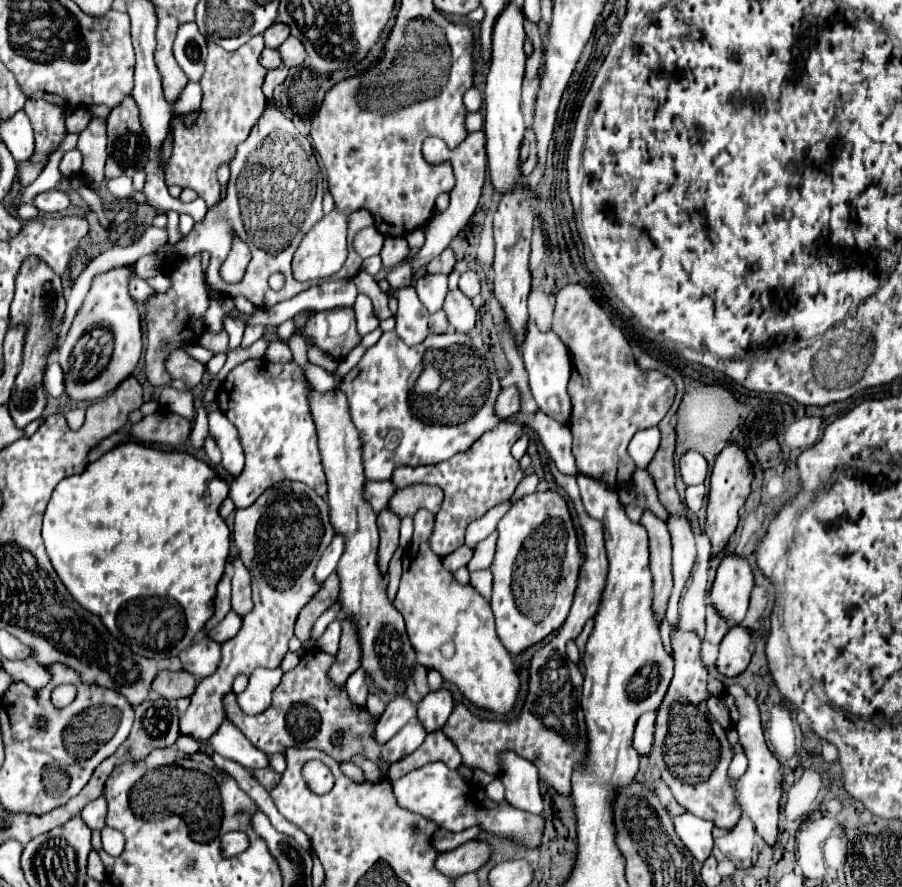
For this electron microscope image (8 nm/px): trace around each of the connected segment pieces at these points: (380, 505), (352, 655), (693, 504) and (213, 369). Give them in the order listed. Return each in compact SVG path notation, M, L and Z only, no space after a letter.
M391 480L389 482L367 482L365 484L365 498L371 504L371 508L375 512L379 512L379 510L387 508L387 504L389 504L391 496L395 494L395 490L397 488L393 486Z
M343 620L341 622L341 644L339 644L339 654L335 664L329 670L329 678L337 684L343 686L349 678L349 674L353 674L357 670L357 666L361 666L361 642L357 638L357 624L353 620Z
M699 484L699 486L687 486L687 492L685 492L685 504L687 504L687 508L693 514L697 514L699 508L703 506L703 502L705 502L705 496L707 496L707 488L703 484Z
M227 352L216 354L211 358L211 360L206 364L207 372L213 374L213 376L217 376L221 368L223 367L227 358Z

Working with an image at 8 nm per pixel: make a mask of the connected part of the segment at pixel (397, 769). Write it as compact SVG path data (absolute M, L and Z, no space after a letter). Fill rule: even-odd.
M435 730L433 734L427 734L425 742L409 756L405 756L401 762L395 762L389 766L389 780L397 780L401 776L405 776L407 772L421 768L423 764L441 760L445 762L451 770L455 770L461 764L461 754L459 750L453 746L453 742L449 738L445 738L445 734L441 730Z

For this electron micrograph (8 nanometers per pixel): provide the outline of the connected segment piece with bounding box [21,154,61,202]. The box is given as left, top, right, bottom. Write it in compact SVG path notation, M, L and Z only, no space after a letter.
M53 154L49 164L45 166L45 170L39 174L39 178L27 186L23 190L23 196L21 196L21 202L29 202L33 198L33 194L39 194L39 192L45 192L45 190L51 190L51 188L59 188L59 182L61 182L61 172L59 172L59 160L61 156L59 154Z

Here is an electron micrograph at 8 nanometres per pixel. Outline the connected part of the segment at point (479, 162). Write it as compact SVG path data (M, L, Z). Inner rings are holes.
M473 132L469 134L453 152L451 152L451 164L453 164L453 172L457 178L455 188L451 190L451 204L445 212L433 216L433 222L427 224L425 228L425 244L423 248L413 256L413 270L419 270L421 266L429 264L435 256L439 256L445 248L449 248L451 240L459 234L459 230L465 228L465 224L469 222L469 218L473 216L479 198L481 198L481 190L483 190L483 182L485 182L485 174L487 174L487 154L485 154L485 132Z

